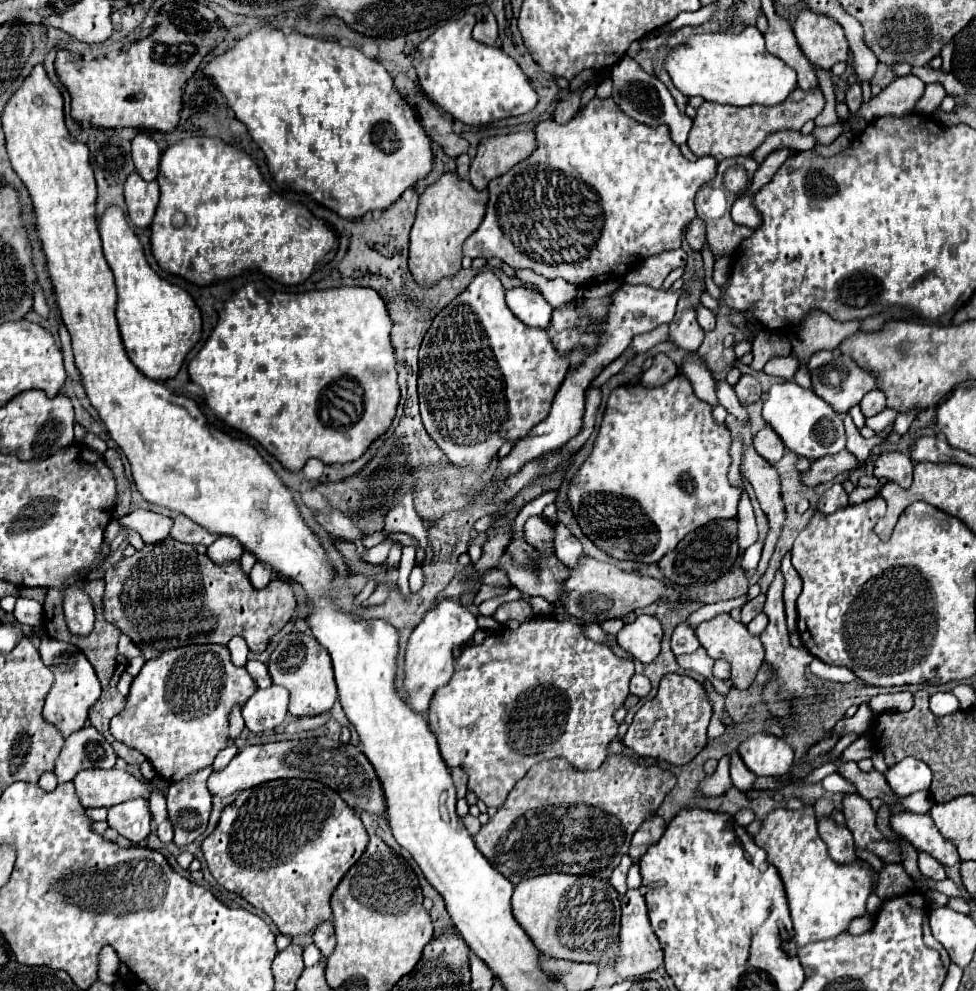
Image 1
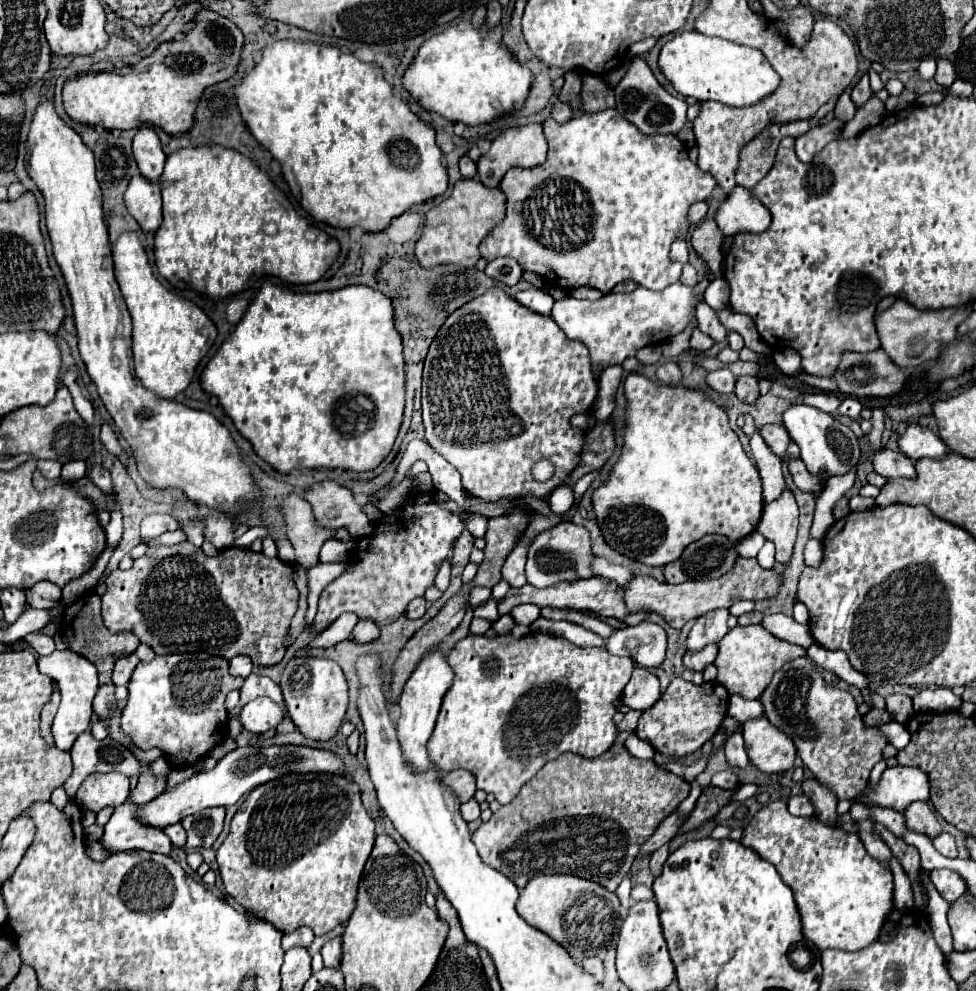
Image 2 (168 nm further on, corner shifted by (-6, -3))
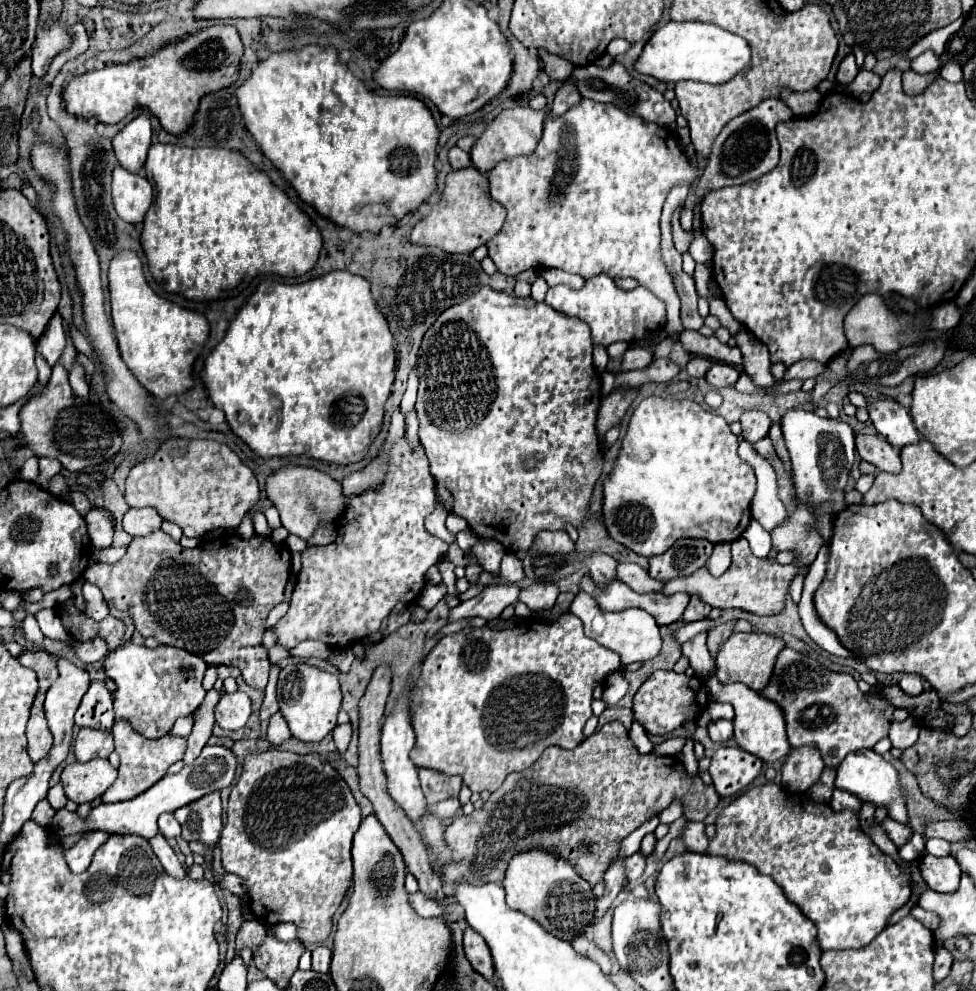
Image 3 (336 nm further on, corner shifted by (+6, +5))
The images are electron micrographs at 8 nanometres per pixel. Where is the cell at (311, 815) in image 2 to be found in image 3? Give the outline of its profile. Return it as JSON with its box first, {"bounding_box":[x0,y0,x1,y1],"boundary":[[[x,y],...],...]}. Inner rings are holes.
{"bounding_box":[220,750,362,942],"boundary":[[[280,750],[250,754],[244,758],[244,772],[232,788],[226,814],[226,826],[220,834],[222,866],[226,872],[242,878],[252,916],[264,926],[294,922],[300,942],[324,942],[330,934],[332,916],[352,886],[350,848],[362,820],[360,806],[344,778],[318,754],[302,756]]]}

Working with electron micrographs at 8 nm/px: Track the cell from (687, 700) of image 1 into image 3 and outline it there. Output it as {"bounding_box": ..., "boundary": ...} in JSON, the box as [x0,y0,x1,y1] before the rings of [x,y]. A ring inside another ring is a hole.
{"bounding_box":[632,670,710,736],"boundary":[[[656,670],[636,692],[632,712],[634,720],[642,724],[650,736],[666,736],[676,728],[684,726],[684,722],[688,720],[696,722],[700,714],[706,710],[708,702],[710,702],[710,692],[702,678],[698,676],[688,678],[686,674],[676,674],[672,670]]]}

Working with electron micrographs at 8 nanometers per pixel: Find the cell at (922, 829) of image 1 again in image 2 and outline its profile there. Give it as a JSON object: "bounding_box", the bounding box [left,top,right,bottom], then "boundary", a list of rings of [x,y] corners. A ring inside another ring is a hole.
{"bounding_box":[932,832,958,858],"boundary":[[[942,832],[938,838],[932,838],[934,842],[934,848],[946,856],[946,858],[956,858],[958,852],[956,852],[956,844],[954,844],[954,838],[948,834],[948,832]]]}

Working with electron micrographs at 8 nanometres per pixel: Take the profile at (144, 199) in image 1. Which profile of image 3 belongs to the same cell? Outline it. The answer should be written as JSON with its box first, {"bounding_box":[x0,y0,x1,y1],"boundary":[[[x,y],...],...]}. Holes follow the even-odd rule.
{"bounding_box":[112,166,154,224],"boundary":[[[118,166],[112,172],[112,202],[114,210],[124,222],[138,224],[144,220],[148,208],[152,206],[154,190],[146,176],[132,174]]]}

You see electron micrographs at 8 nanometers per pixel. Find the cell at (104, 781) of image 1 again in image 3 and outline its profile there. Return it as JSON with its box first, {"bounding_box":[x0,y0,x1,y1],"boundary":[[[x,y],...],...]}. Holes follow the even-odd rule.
{"bounding_box":[62,760,118,804],"boundary":[[[108,760],[74,762],[62,770],[64,792],[76,804],[92,802],[102,796],[116,780],[118,770]]]}

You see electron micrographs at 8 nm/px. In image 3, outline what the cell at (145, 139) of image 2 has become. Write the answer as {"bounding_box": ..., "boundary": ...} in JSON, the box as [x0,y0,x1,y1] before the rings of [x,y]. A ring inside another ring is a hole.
{"bounding_box":[114,116,152,172],"boundary":[[[136,116],[114,138],[116,158],[128,172],[140,172],[146,162],[146,152],[152,142],[152,128],[148,116]]]}

